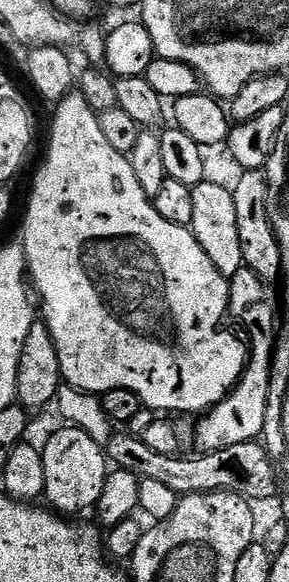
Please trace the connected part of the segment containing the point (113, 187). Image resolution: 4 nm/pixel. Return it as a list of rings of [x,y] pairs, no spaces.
[[[80,93],[67,95],[53,108],[53,111],[54,124],[50,127],[50,148],[46,151],[46,160],[43,161],[42,168],[34,179],[34,188],[30,191],[30,204],[26,207],[26,224],[22,227],[20,243],[26,253],[29,282],[36,295],[36,290],[38,290],[38,295],[42,298],[40,315],[52,333],[52,341],[60,357],[63,380],[71,387],[89,393],[130,390],[139,396],[147,408],[157,413],[163,413],[163,411],[209,412],[210,408],[221,403],[234,390],[248,362],[247,344],[243,340],[241,343],[230,331],[218,331],[222,318],[225,320],[230,310],[230,280],[223,277],[220,269],[216,269],[216,265],[212,265],[208,253],[200,249],[200,241],[196,241],[189,227],[172,225],[172,221],[164,221],[164,217],[156,213],[152,200],[146,196],[144,189],[140,189],[140,181],[136,181],[136,173],[132,173],[129,158],[116,153],[116,149],[108,145],[100,129],[98,112],[92,110],[88,101],[84,101]]]

